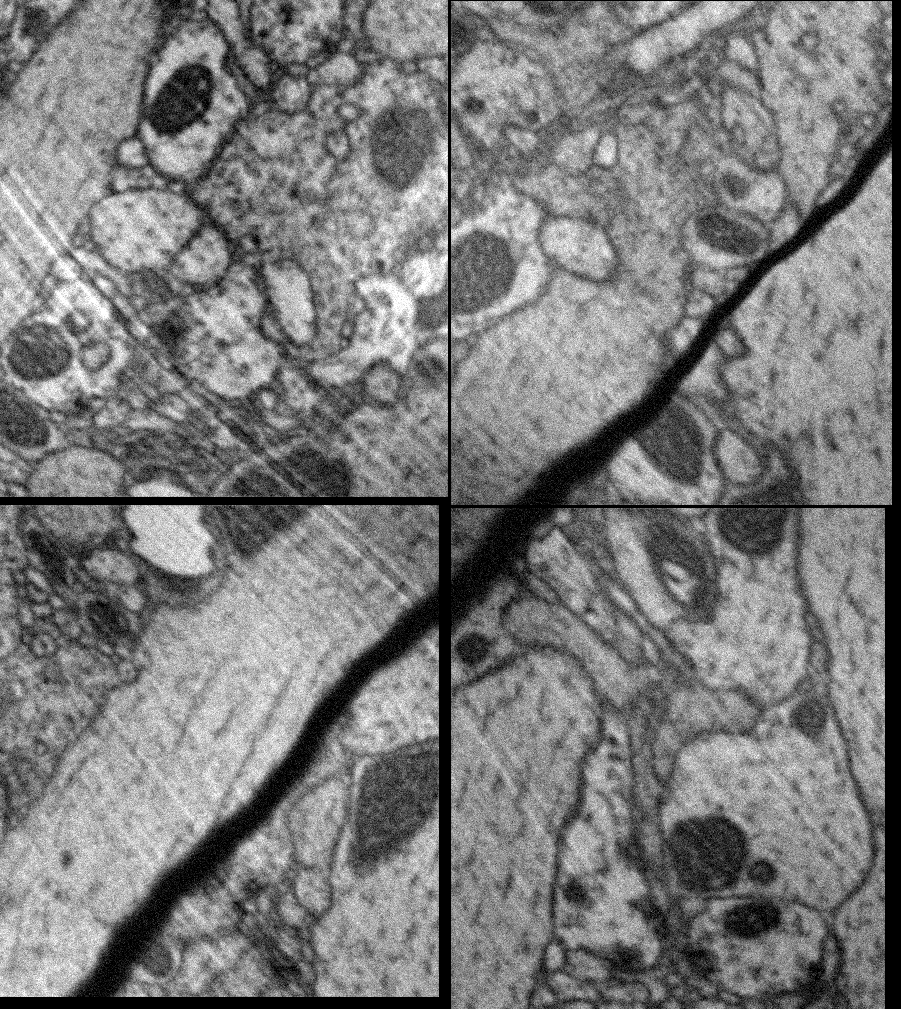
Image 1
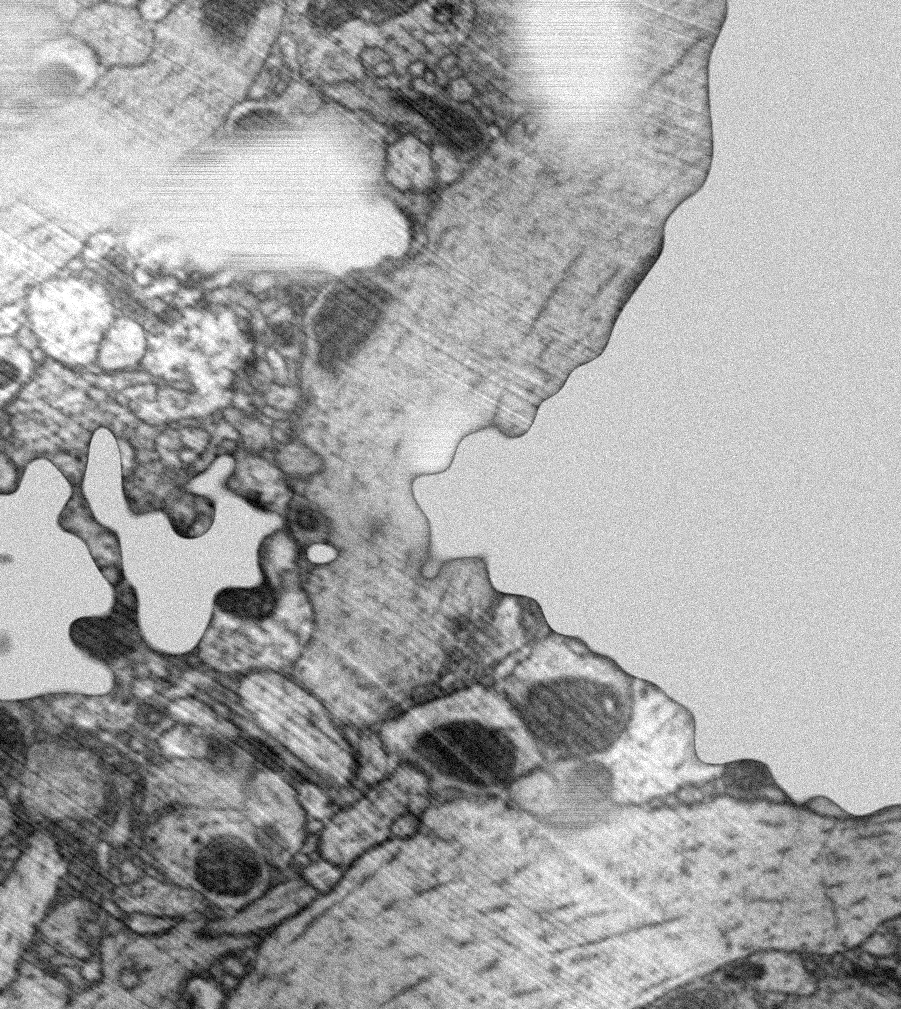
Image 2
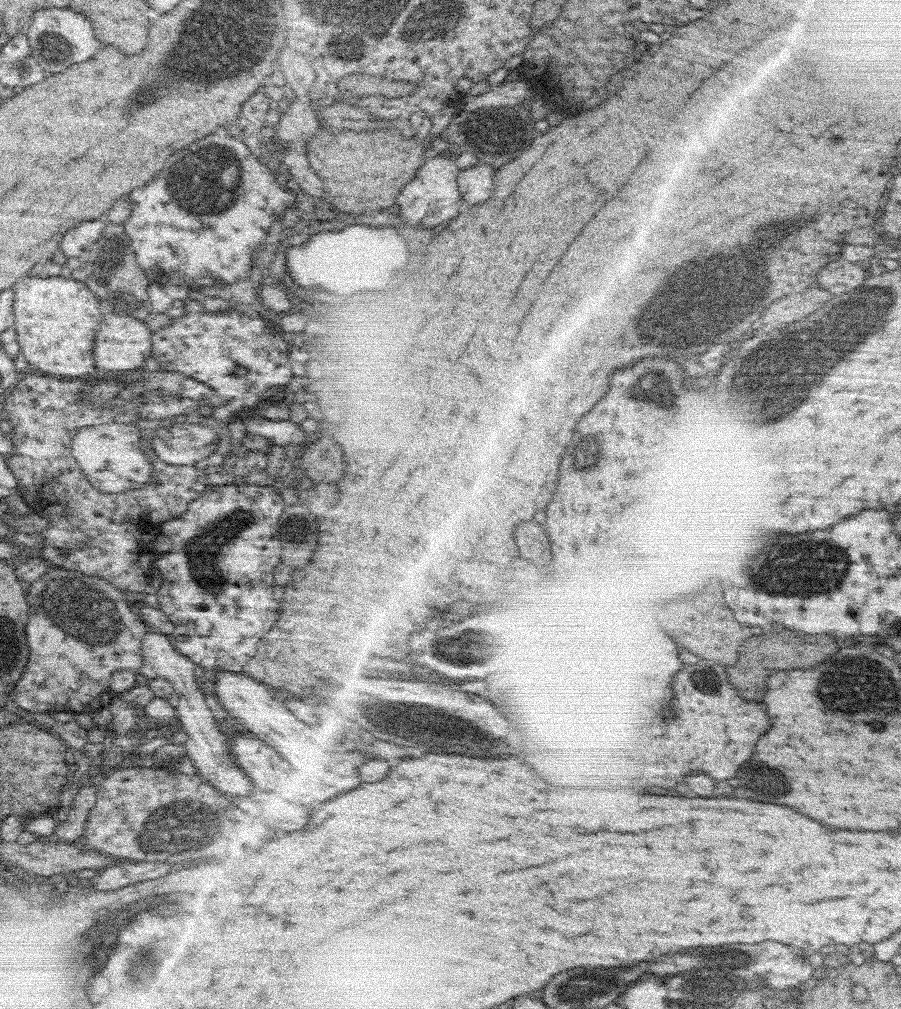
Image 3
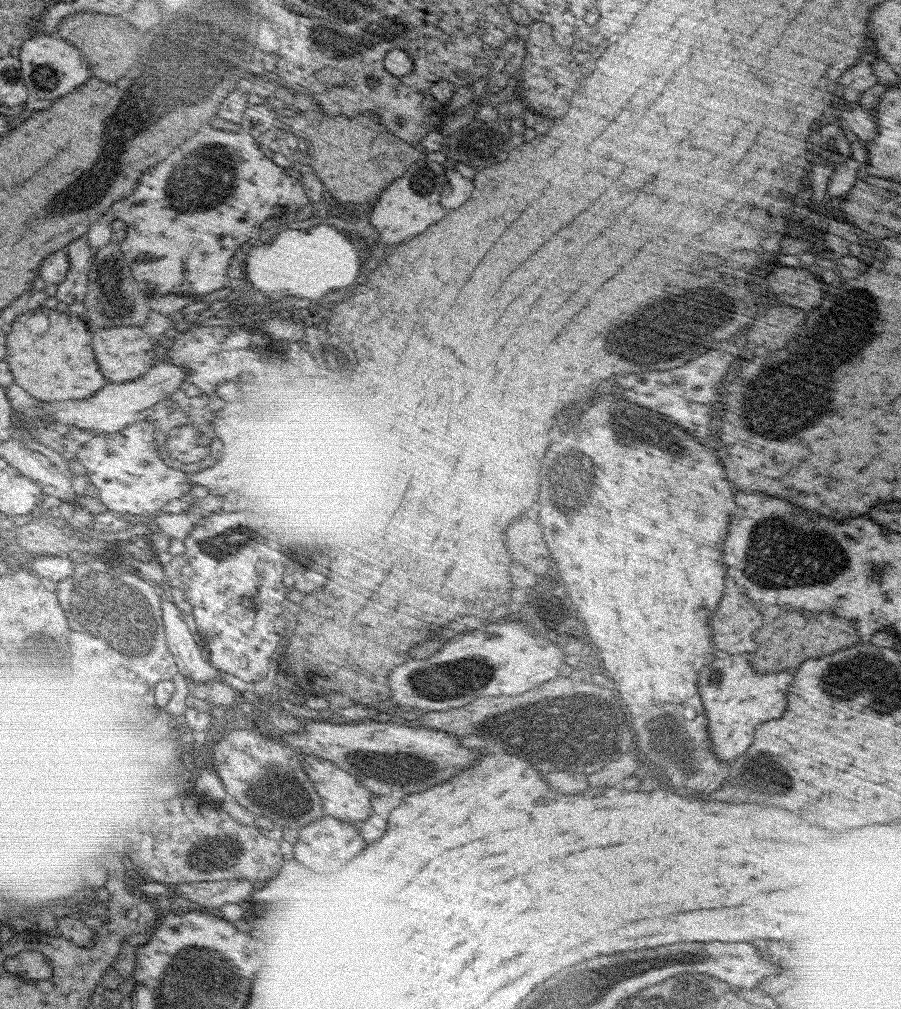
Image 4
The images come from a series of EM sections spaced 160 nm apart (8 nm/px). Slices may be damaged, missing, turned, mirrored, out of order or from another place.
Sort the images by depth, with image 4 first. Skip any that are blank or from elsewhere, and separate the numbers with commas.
4, 3, 2, 1

